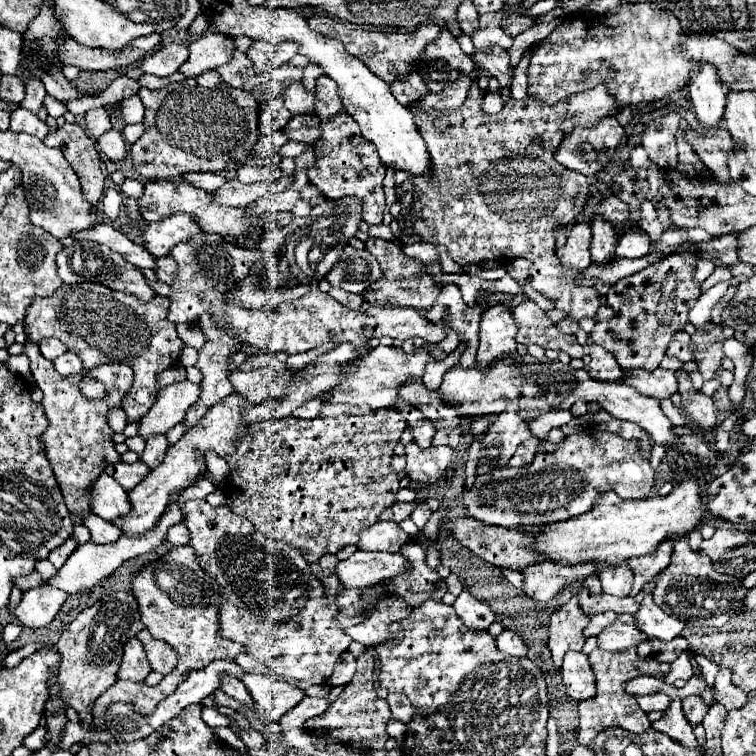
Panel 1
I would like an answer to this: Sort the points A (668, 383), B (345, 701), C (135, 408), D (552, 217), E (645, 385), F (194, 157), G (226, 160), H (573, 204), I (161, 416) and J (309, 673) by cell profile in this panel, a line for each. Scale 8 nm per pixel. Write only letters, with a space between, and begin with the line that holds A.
A E
B
C
D H
F G
I
J

